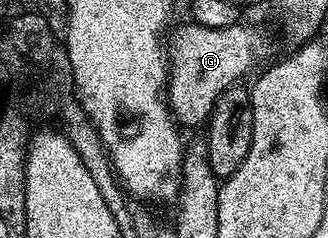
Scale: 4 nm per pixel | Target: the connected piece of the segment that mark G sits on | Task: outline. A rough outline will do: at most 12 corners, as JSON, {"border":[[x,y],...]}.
{"border":[[187,21],[169,39],[165,98],[206,124],[259,59],[259,31]]}

